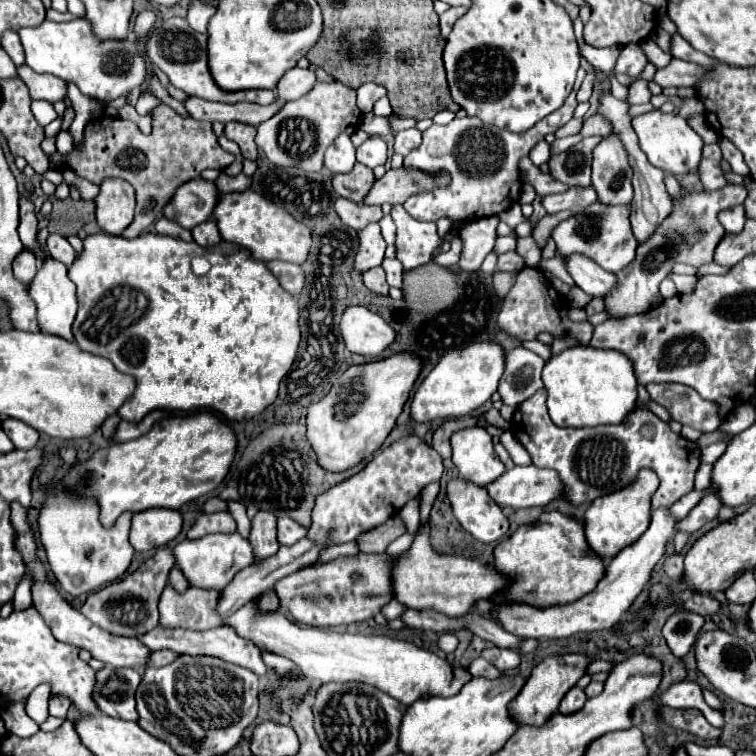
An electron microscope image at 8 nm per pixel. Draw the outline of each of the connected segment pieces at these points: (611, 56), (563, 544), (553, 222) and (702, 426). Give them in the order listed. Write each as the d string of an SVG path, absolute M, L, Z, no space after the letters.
M580 17L573 21L573 26L581 56L594 67L601 69L607 74L611 74L623 46L619 46L619 48L618 46L611 46L608 48L592 47L588 45L583 38L584 24Z
M544 512L536 524L520 526L512 536L498 542L494 548L492 566L496 566L496 570L502 574L512 574L516 582L508 586L506 596L498 594L496 598L488 600L490 604L512 598L520 604L532 604L536 608L560 606L566 602L576 602L592 592L598 580L604 576L604 560L588 548L582 522L560 512Z
M560 211L557 214L547 214L541 218L533 229L532 236L540 248L544 248L551 231L561 222L574 216L572 211Z
M648 384L650 398L664 406L672 420L708 434L720 426L716 406L706 402L694 388L684 384Z

